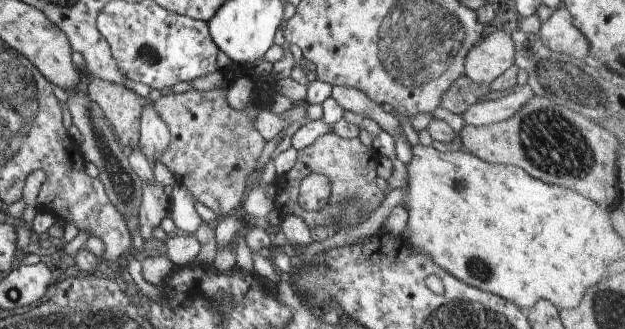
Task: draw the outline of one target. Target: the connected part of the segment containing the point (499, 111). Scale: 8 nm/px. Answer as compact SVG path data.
M529 85L517 86L513 92L499 100L477 102L470 105L462 114L462 123L467 125L487 125L505 121L528 99L533 92Z

